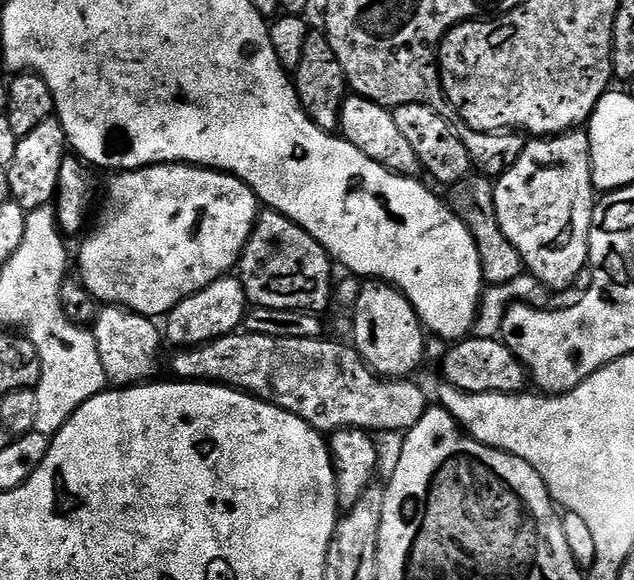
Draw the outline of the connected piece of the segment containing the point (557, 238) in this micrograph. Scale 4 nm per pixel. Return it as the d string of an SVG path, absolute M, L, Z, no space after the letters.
M572 131L569 133L559 133L555 137L541 137L538 139L528 140L527 149L521 155L521 159L517 159L517 163L513 163L513 167L509 167L509 171L505 171L495 181L495 206L497 207L497 219L501 223L501 231L505 231L505 239L509 239L509 243L513 243L513 247L517 247L517 251L523 260L523 268L530 276L538 279L540 283L547 286L548 290L567 289L579 276L584 273L589 265L591 248L589 247L589 231L591 230L591 220L593 219L593 211L595 210L595 202L597 200L597 190L593 179L591 178L591 152L589 151L589 139L586 132Z

